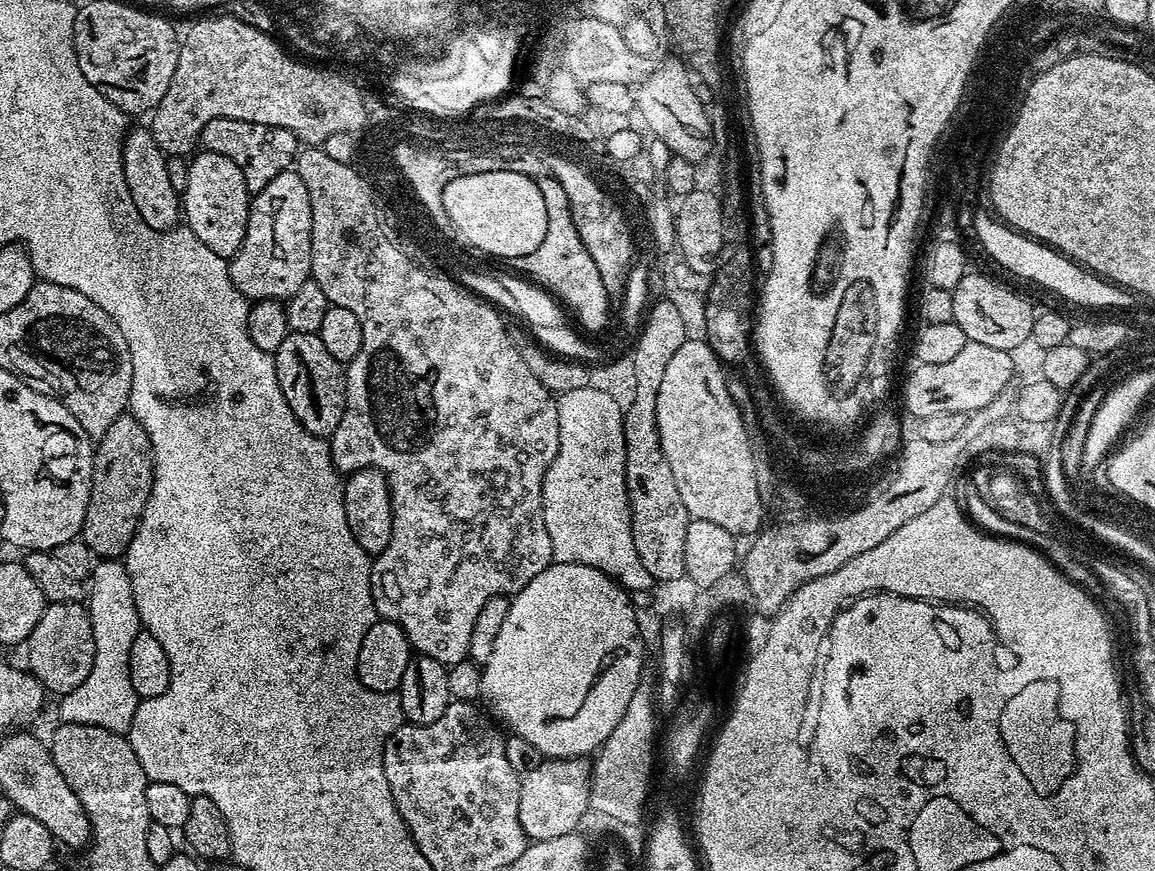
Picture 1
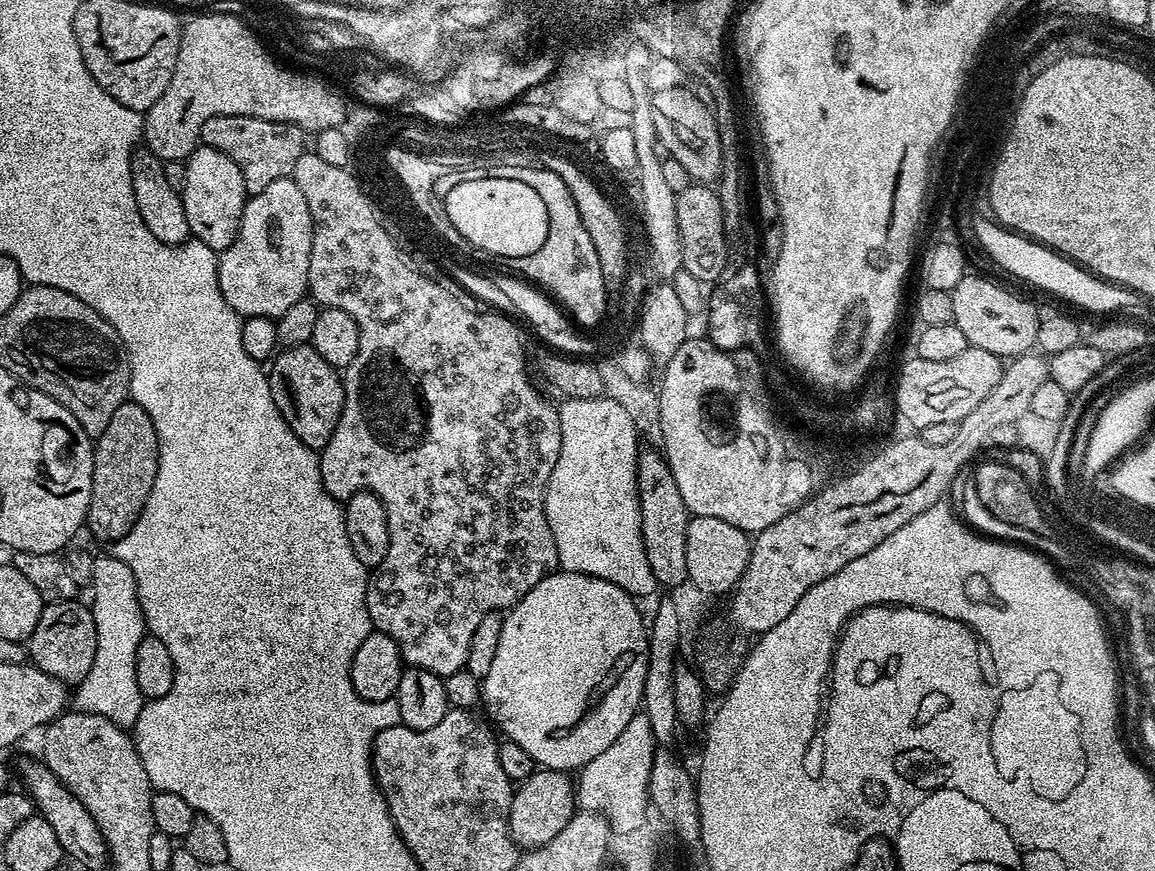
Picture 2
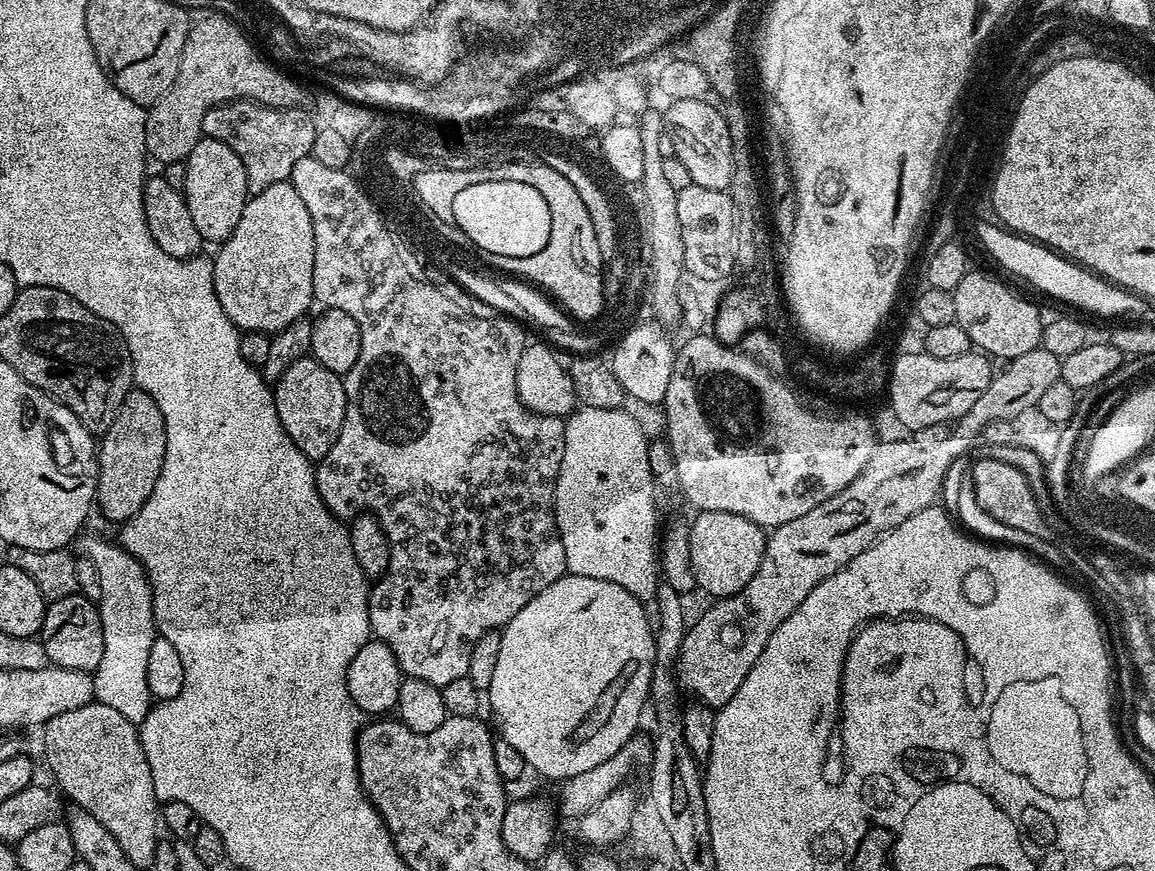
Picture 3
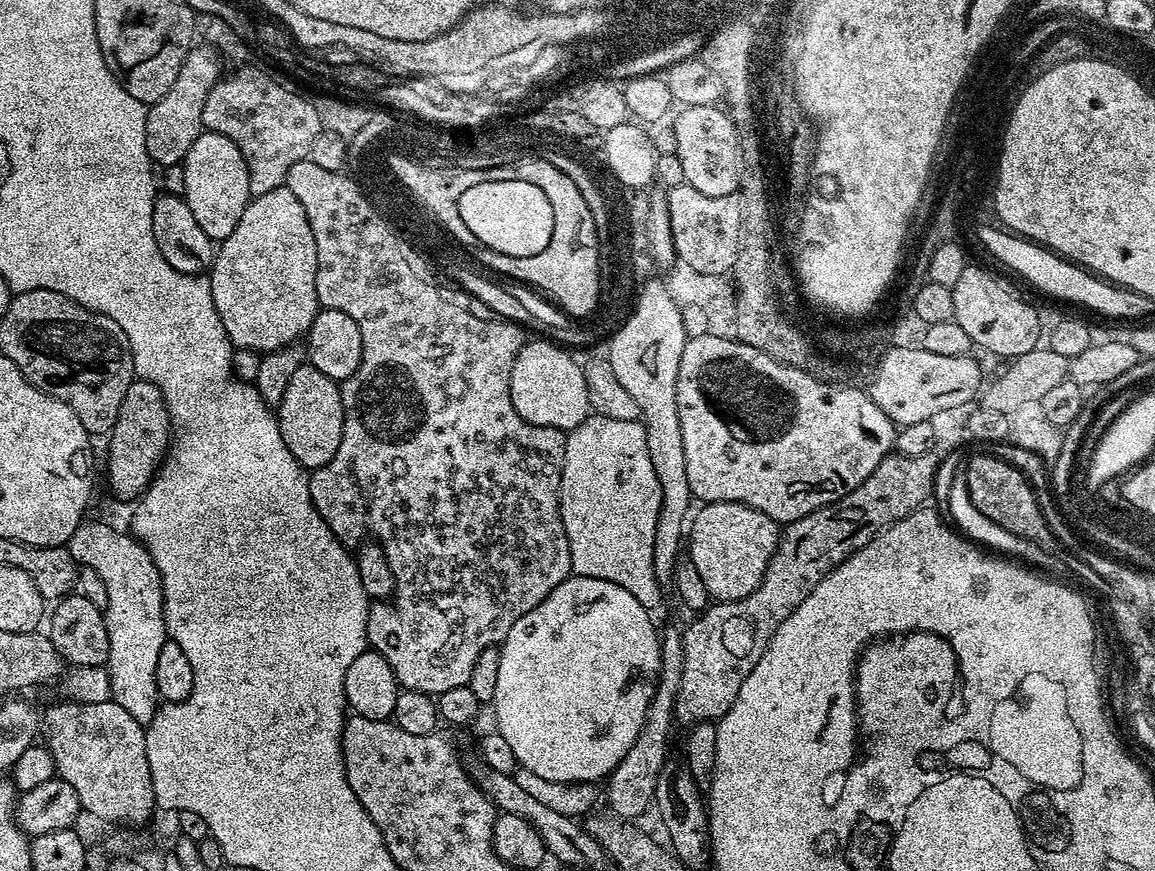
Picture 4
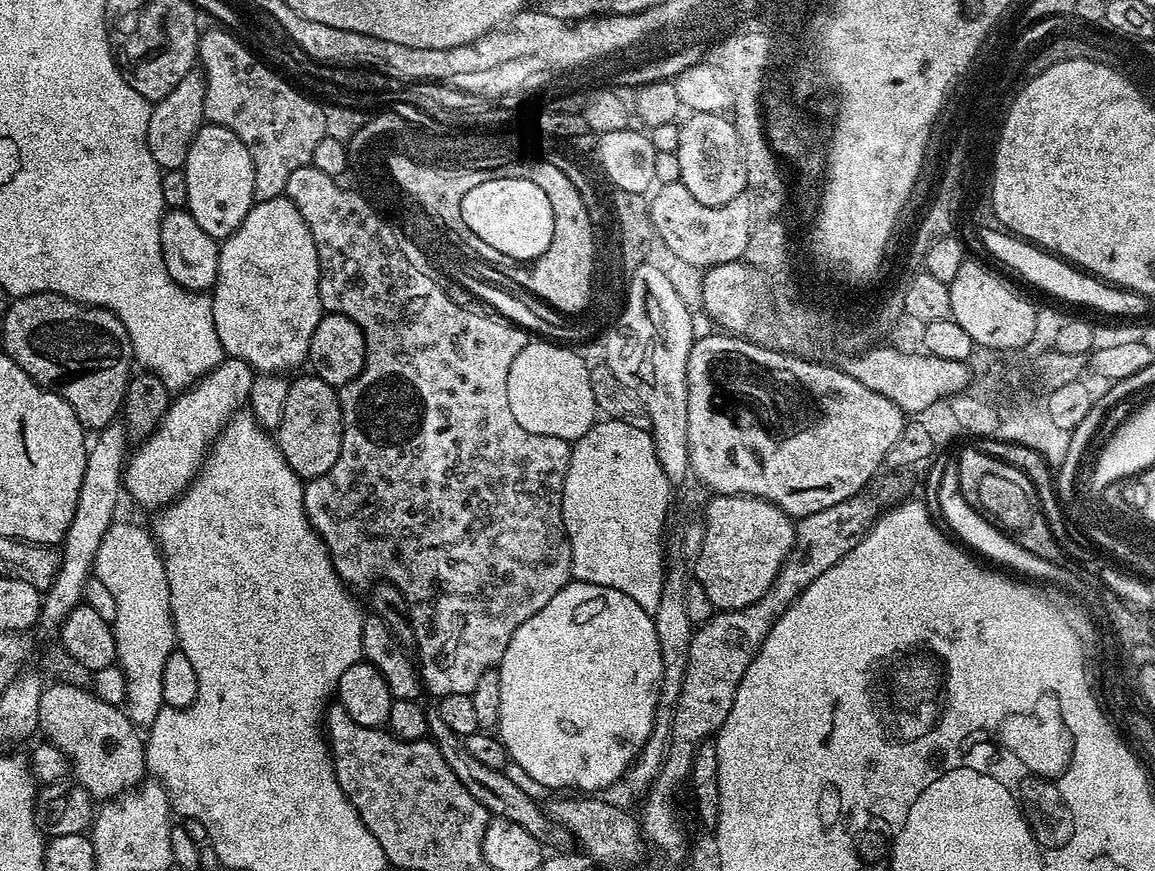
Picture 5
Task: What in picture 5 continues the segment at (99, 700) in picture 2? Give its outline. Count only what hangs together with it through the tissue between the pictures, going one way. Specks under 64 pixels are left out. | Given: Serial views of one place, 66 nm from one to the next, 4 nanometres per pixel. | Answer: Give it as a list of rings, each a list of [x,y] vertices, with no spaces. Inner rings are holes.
[[[113,522],[98,544],[94,574],[106,585],[106,590],[110,590],[116,603],[116,618],[111,621],[111,625],[116,643],[116,664],[126,681],[126,704],[130,715],[137,725],[151,726],[154,718],[158,718],[160,709],[165,707],[162,670],[166,670],[166,662],[177,647],[170,610],[170,586],[166,582],[166,566],[155,536],[145,525],[143,528],[140,524]]]

